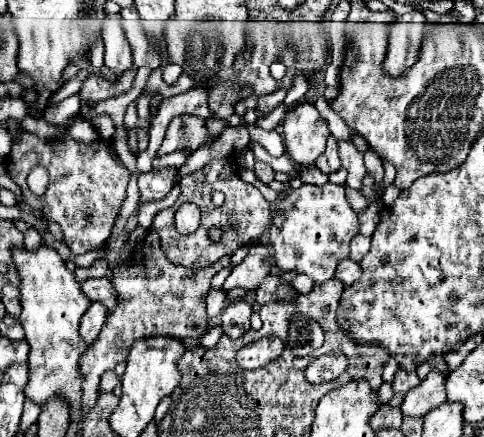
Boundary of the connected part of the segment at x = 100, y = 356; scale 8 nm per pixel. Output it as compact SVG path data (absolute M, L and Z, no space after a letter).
M150 230L144 244L134 252L132 266L124 266L114 272L112 284L118 294L118 306L108 316L96 342L90 344L84 356L80 358L80 370L84 372L86 378L82 386L84 412L88 412L96 404L100 376L106 370L114 370L118 362L124 362L136 340L150 336L172 336L182 342L192 342L198 340L202 334L206 334L208 316L204 300L210 290L210 280L218 270L230 266L230 260L232 256L222 256L216 264L200 268L196 272L188 272L188 268L176 268L176 264L168 264L168 258L160 248L156 232Z

